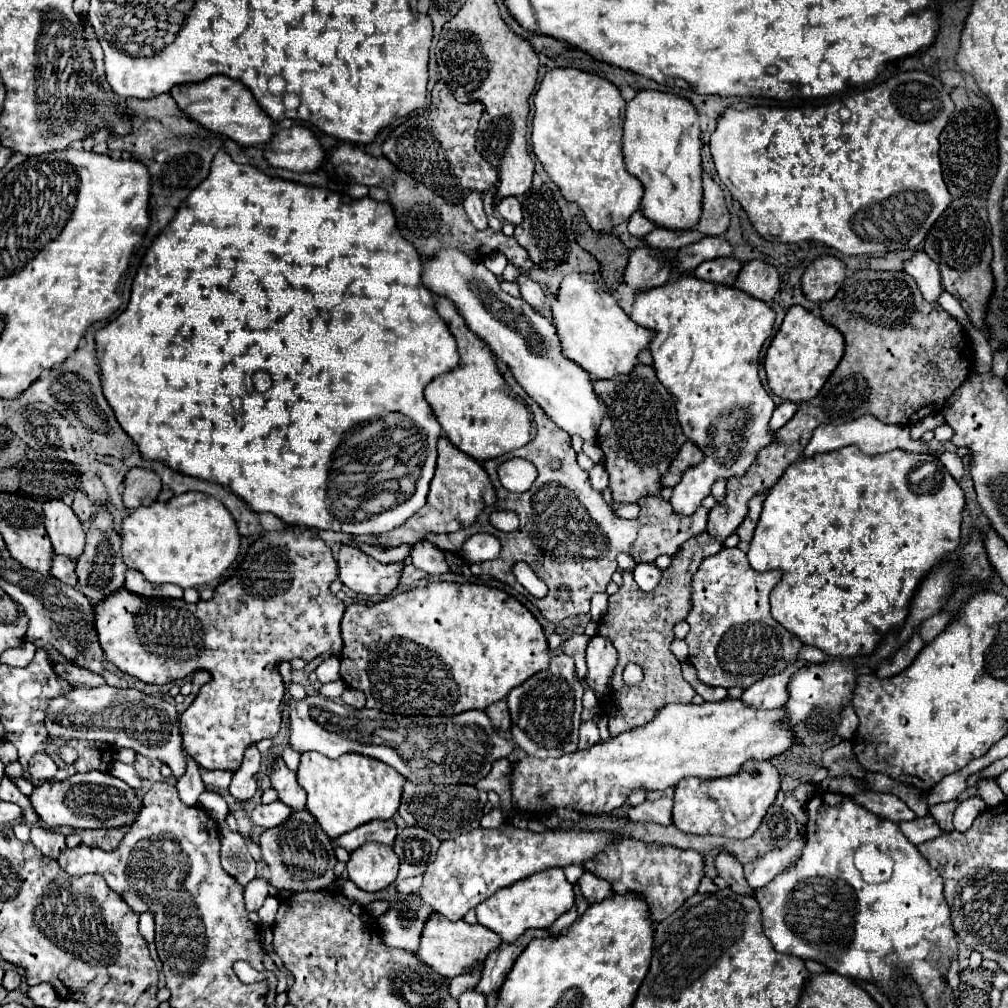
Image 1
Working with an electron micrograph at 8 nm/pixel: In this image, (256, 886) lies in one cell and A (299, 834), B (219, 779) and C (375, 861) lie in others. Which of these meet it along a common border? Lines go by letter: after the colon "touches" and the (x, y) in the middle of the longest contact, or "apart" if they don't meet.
A: touches (269, 884)
B: apart
C: apart

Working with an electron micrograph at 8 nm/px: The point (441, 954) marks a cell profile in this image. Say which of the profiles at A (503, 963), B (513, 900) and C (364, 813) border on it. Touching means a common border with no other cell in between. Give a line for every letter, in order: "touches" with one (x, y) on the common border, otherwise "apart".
A: touches (492, 951)
B: touches (491, 930)
C: apart

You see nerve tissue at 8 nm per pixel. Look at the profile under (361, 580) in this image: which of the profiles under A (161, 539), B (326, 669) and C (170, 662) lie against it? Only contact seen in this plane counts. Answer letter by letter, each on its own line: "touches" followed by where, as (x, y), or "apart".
A: apart
B: apart
C: touches (337, 565)

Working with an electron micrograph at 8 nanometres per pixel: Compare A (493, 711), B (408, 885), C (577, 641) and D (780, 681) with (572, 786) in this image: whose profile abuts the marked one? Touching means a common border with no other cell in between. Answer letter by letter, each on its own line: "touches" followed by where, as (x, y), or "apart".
A: apart
B: apart
C: apart
D: touches (759, 707)

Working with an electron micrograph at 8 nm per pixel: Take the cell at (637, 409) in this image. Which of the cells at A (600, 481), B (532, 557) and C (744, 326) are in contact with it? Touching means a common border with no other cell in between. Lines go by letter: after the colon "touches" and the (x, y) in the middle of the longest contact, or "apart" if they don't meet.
A: touches (608, 474)
B: touches (647, 495)
C: touches (673, 400)

